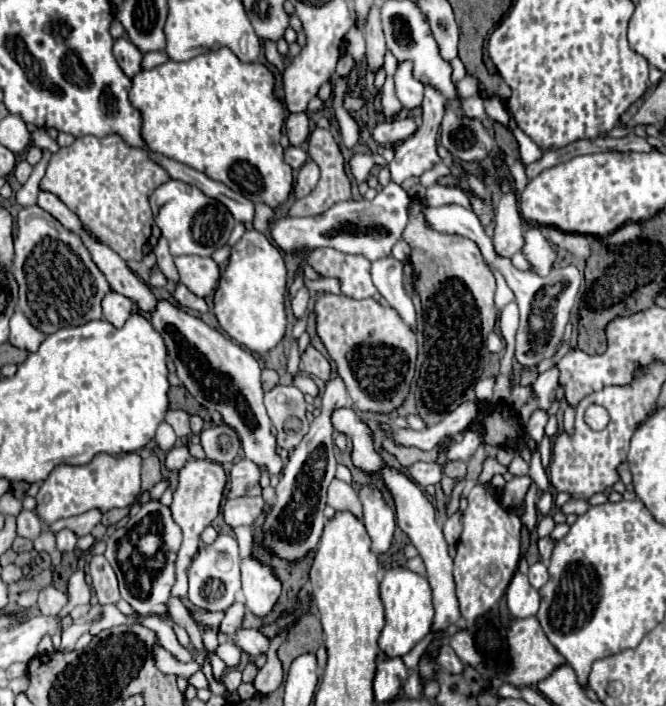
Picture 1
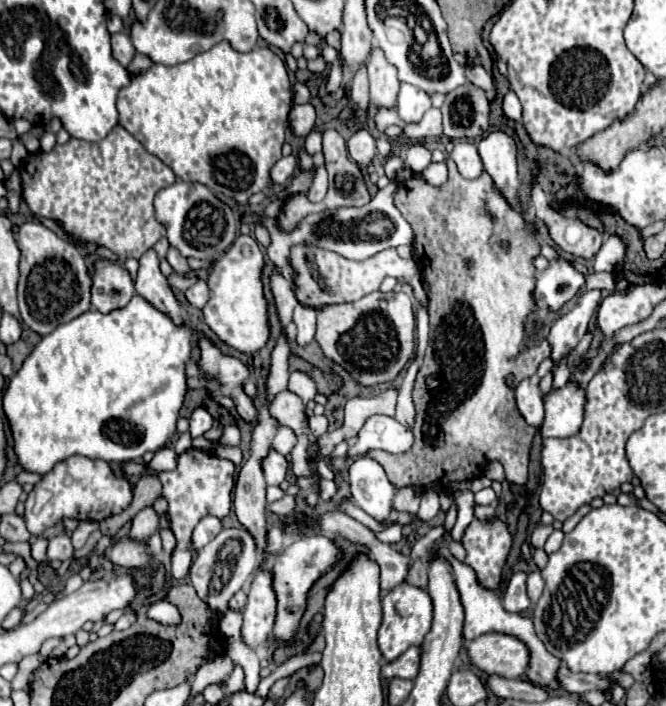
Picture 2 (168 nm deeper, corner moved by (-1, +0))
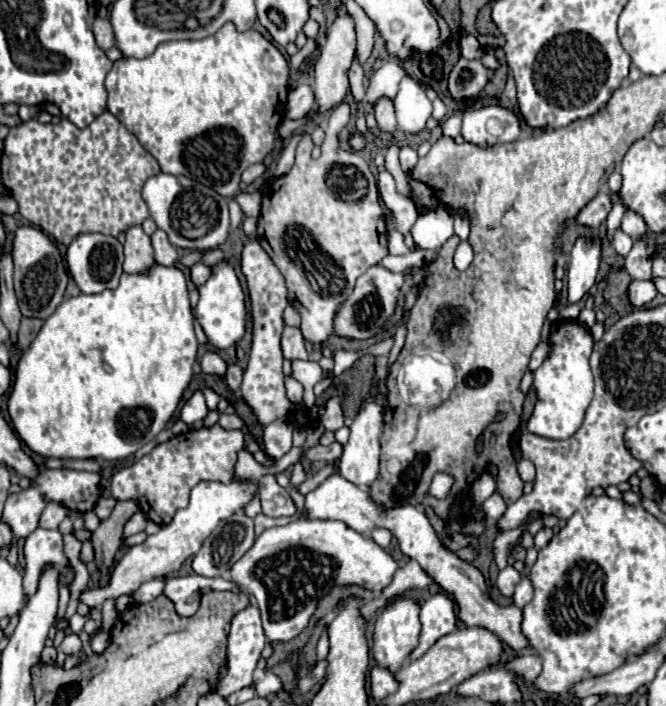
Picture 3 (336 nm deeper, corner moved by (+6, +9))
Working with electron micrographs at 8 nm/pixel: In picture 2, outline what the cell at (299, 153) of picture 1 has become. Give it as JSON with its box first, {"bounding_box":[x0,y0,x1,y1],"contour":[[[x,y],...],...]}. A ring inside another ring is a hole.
{"bounding_box":[271,155,297,185],"contour":[[[289,155],[289,157],[281,157],[273,167],[271,167],[271,183],[275,185],[285,185],[297,169],[297,157]]]}

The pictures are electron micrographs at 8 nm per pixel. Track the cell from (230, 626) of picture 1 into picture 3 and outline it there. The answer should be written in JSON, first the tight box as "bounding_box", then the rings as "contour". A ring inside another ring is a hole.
{"bounding_box":[164,576,234,616],"contour":[[[184,576],[168,578],[164,594],[174,602],[180,616],[190,616],[196,612],[196,594],[210,590],[230,590],[234,584],[230,578],[204,578],[204,576]]]}

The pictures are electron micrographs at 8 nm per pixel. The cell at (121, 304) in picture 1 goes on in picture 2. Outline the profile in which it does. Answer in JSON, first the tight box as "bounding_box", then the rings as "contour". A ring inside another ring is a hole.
{"bounding_box":[91,259,135,313],"contour":[[[97,259],[93,263],[91,281],[91,305],[101,313],[125,307],[135,295],[133,279],[119,261]]]}

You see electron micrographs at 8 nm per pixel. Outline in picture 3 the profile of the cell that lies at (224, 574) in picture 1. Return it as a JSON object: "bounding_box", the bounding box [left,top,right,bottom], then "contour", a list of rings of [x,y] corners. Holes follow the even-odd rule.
{"bounding_box":[192,512,254,578],"contour":[[[244,512],[222,520],[208,536],[202,550],[192,558],[192,570],[206,578],[226,576],[230,568],[252,548],[254,524]]]}

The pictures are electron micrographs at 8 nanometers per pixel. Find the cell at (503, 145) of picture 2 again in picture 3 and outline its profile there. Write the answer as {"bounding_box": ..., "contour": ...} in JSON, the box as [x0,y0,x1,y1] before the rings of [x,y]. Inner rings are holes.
{"bounding_box":[462,106,520,148],"contour":[[[486,106],[480,110],[466,110],[462,136],[466,142],[480,148],[508,144],[520,138],[520,120],[506,108]]]}

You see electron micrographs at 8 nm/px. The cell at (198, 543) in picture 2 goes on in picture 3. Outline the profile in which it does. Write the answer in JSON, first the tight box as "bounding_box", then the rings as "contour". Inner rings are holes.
{"bounding_box":[80,480,258,608],"contour":[[[232,480],[230,484],[220,484],[220,482],[200,482],[192,488],[190,494],[190,504],[188,508],[182,508],[176,512],[170,524],[162,526],[158,534],[148,536],[144,544],[132,546],[124,552],[124,556],[112,566],[108,580],[102,580],[100,584],[90,582],[82,592],[80,592],[80,602],[84,602],[90,608],[102,606],[106,600],[116,600],[124,594],[132,594],[140,588],[140,584],[152,580],[152,578],[162,578],[170,572],[176,572],[182,562],[190,556],[194,556],[204,540],[210,536],[210,532],[216,528],[216,524],[234,512],[242,510],[254,496],[258,486],[250,482],[236,482]]]}

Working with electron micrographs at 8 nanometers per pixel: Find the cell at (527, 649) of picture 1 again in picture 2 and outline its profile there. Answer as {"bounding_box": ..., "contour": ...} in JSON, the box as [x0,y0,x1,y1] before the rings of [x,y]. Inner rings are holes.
{"bounding_box":[465,633,529,679],"contour":[[[487,633],[465,645],[469,665],[485,675],[499,675],[505,679],[523,677],[529,665],[527,647],[503,633]]]}

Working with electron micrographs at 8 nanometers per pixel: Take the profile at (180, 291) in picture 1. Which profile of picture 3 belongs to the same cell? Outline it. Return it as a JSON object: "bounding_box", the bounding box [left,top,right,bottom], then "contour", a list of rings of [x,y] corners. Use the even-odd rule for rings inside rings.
{"bounding_box":[190,262,210,288],"contour":[[[200,262],[190,268],[190,280],[194,282],[196,288],[200,288],[208,280],[208,276],[210,276],[210,268],[204,266],[204,264],[200,264]]]}

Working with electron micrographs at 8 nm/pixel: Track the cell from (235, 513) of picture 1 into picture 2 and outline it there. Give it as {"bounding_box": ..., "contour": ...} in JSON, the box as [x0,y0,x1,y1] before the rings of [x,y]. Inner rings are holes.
{"bounding_box":[267,495,297,515],"contour":[[[285,495],[283,499],[279,499],[279,501],[275,501],[275,503],[269,503],[269,505],[267,505],[267,509],[269,509],[269,511],[273,511],[273,513],[277,513],[277,515],[293,513],[293,511],[295,511],[295,507],[297,507],[297,497],[293,497],[293,495]]]}

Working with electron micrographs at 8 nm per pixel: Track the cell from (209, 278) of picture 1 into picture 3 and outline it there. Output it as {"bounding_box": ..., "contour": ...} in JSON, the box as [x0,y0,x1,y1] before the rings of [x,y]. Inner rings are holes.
{"bounding_box":[152,230,178,266],"contour":[[[156,230],[152,234],[152,246],[154,246],[154,258],[160,266],[174,266],[178,260],[176,248],[170,244],[168,236],[162,230]]]}

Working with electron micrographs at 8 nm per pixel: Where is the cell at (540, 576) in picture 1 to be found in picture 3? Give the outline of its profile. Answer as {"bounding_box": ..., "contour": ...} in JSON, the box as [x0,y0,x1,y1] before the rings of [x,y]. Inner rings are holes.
{"bounding_box":[512,578,534,606],"contour":[[[522,578],[518,584],[516,584],[516,592],[514,592],[514,596],[512,596],[512,600],[514,600],[514,604],[516,606],[524,606],[524,604],[528,604],[530,600],[532,600],[532,596],[534,596],[534,588],[532,588],[532,582],[530,582],[530,578]]]}

